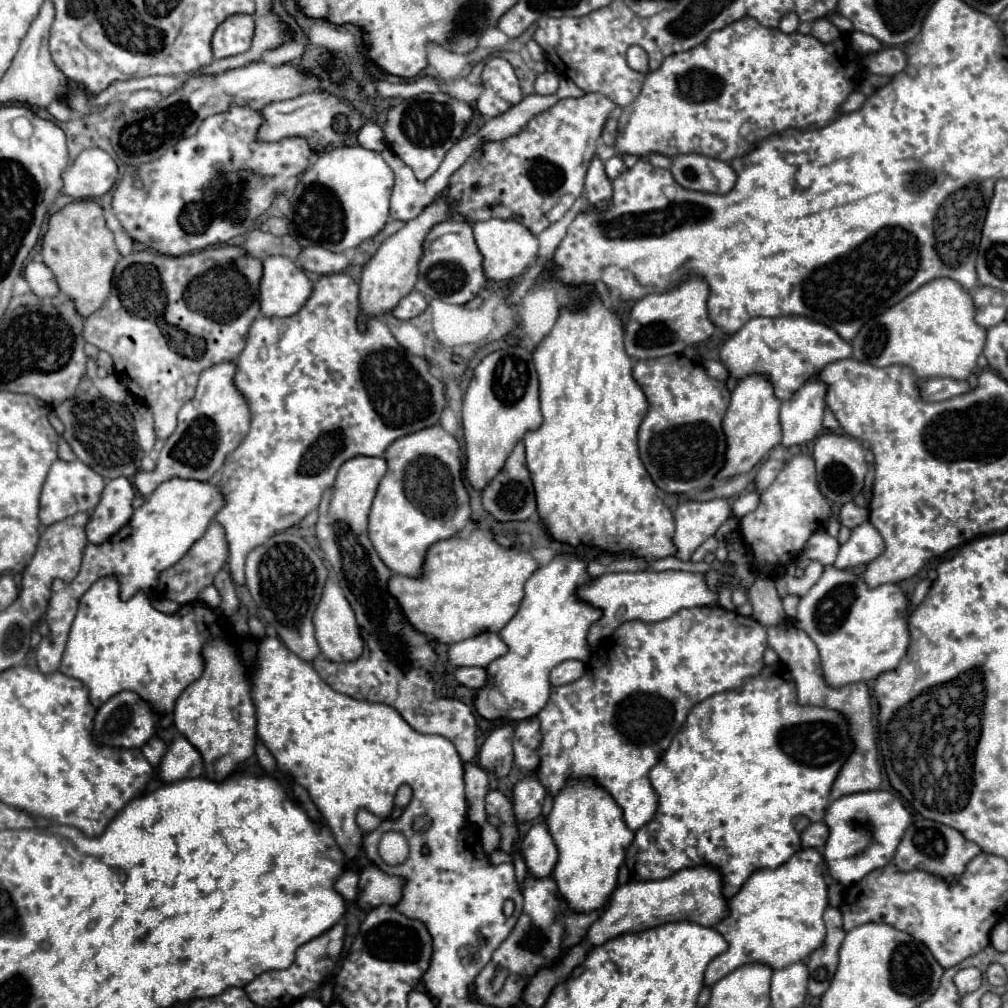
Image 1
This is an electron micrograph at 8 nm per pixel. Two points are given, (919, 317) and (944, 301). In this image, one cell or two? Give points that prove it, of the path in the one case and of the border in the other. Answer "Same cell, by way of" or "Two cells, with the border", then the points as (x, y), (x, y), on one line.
Same cell, by way of (935, 316)

